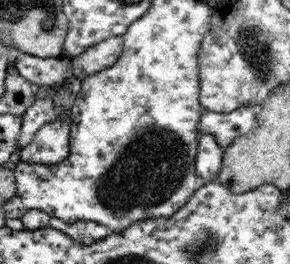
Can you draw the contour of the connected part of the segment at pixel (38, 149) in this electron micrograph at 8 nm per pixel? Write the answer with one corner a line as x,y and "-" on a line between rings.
71,116
43,124
18,154
18,161
53,165
67,158
70,150

